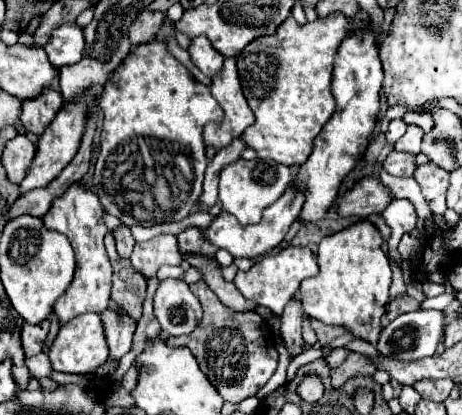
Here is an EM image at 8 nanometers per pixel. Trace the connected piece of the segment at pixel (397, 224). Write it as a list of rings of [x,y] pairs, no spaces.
[[[393,200],[381,214],[385,218],[385,222],[391,226],[391,240],[387,242],[389,244],[389,256],[391,260],[397,264],[402,265],[402,259],[399,252],[397,252],[397,244],[399,244],[399,238],[409,232],[409,230],[415,230],[417,228],[417,214],[415,214],[415,208],[409,200]]]

